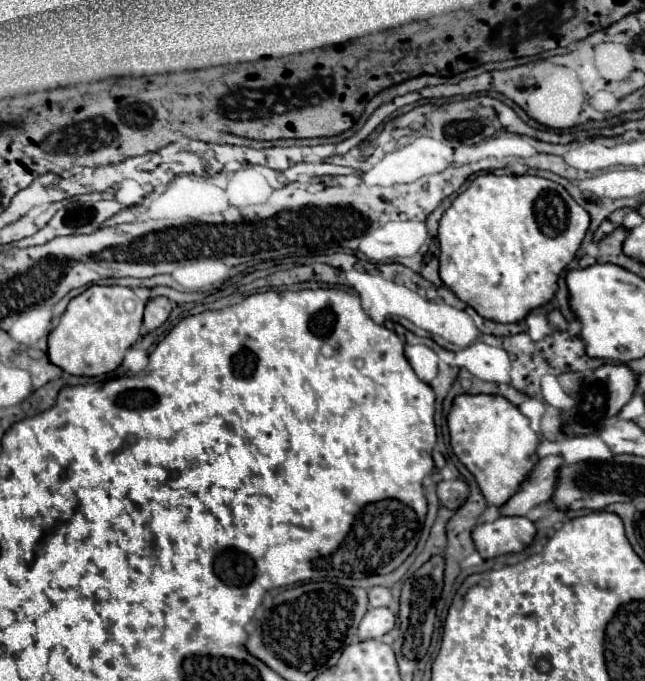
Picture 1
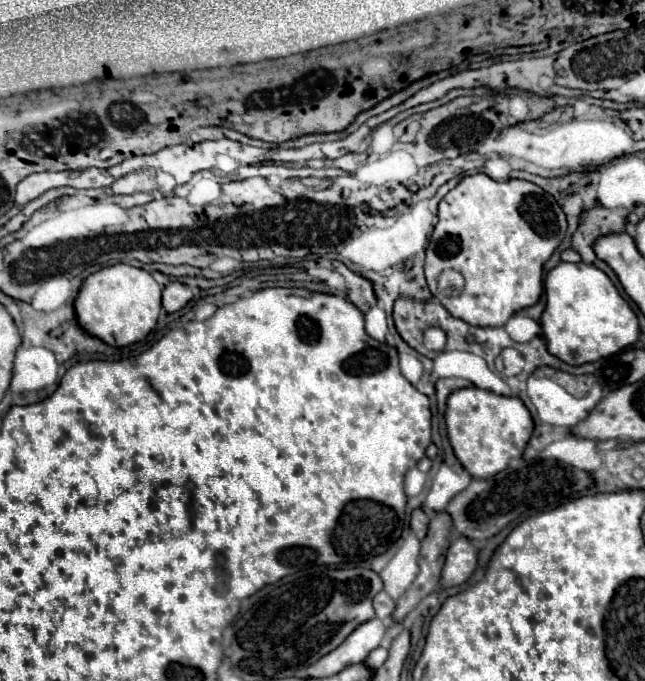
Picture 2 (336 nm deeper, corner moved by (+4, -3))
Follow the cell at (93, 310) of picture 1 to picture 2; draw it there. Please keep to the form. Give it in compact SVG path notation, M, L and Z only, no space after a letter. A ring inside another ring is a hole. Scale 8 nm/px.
M114 264L98 270L96 274L84 280L78 292L78 298L74 302L76 320L80 328L88 332L88 336L96 336L108 346L124 348L144 340L156 326L156 320L162 308L160 292L162 292L162 286L156 284L150 272L128 266L128 264Z

